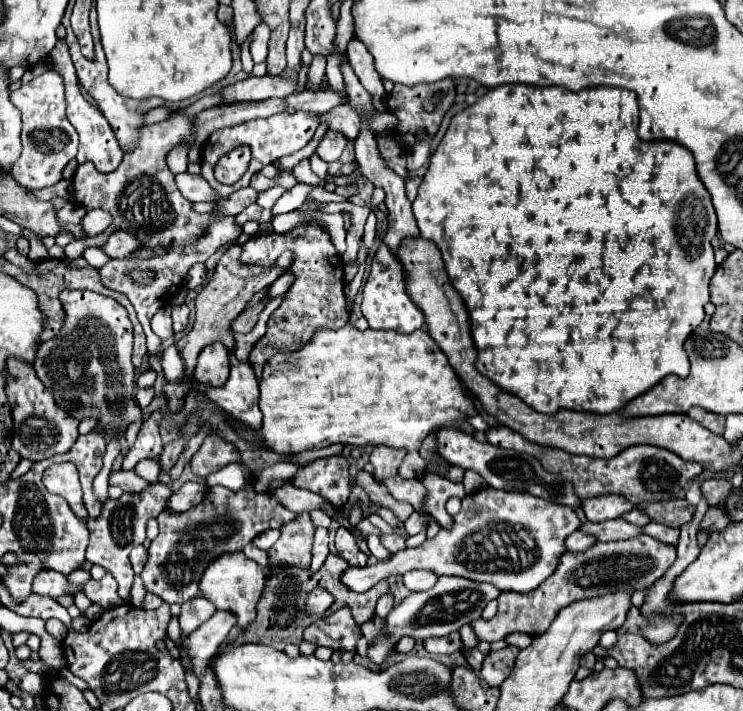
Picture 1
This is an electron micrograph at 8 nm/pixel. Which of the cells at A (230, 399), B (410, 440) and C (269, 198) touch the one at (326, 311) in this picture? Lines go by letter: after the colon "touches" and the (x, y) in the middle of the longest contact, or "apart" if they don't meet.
A: touches (253, 369)
B: touches (301, 346)
C: apart

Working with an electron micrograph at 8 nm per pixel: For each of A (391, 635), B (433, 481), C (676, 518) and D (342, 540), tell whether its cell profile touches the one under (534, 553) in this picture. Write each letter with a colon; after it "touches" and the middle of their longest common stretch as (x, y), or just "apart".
A: touches (472, 580)
B: touches (450, 525)
C: apart
D: touches (358, 566)

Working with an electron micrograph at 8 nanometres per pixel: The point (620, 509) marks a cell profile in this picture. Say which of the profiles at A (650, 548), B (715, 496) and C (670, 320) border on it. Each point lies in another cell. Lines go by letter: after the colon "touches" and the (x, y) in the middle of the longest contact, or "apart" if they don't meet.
A: apart
B: apart
C: apart

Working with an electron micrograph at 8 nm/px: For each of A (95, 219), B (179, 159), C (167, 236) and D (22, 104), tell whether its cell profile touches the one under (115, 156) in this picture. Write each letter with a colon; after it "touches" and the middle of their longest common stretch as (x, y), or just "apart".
A: apart
B: apart
C: touches (100, 171)
D: touches (66, 113)

